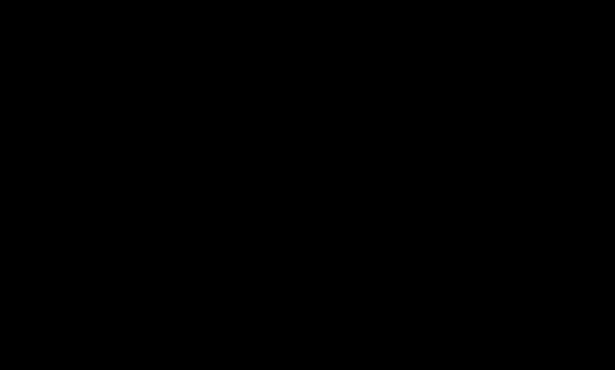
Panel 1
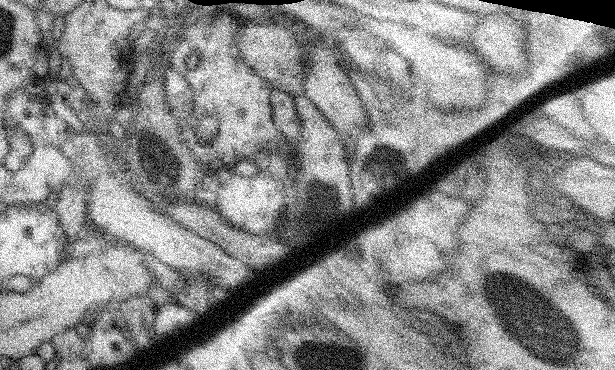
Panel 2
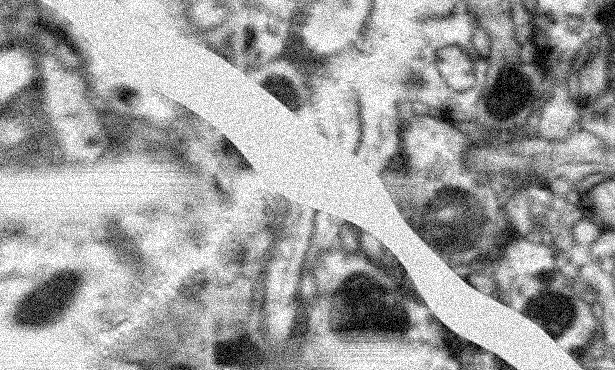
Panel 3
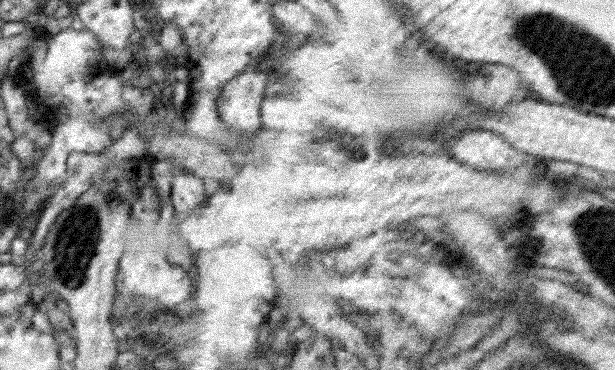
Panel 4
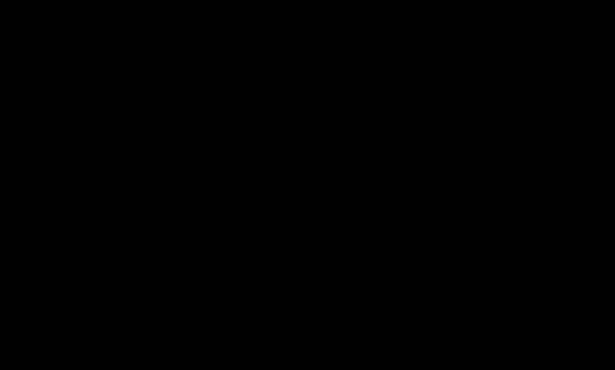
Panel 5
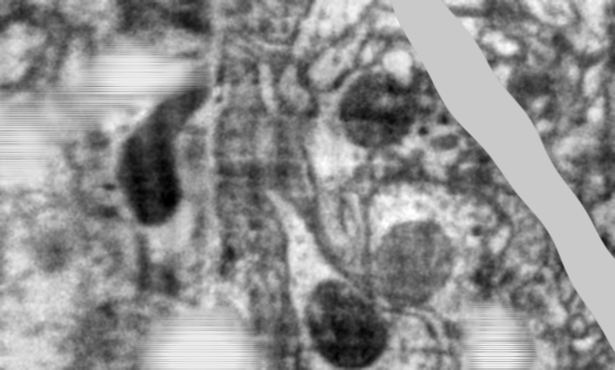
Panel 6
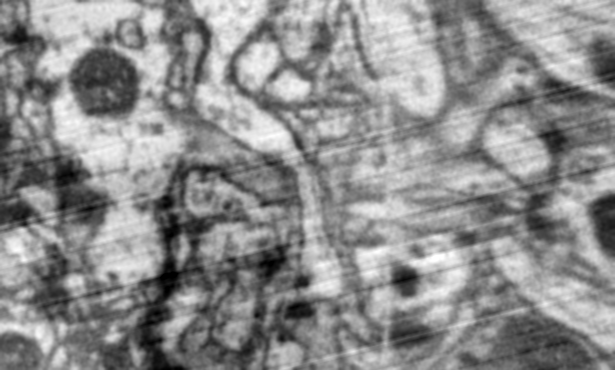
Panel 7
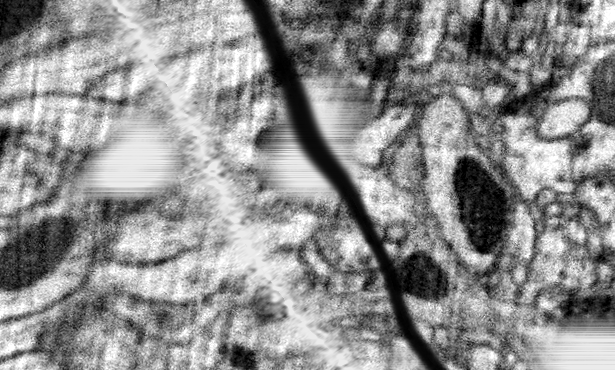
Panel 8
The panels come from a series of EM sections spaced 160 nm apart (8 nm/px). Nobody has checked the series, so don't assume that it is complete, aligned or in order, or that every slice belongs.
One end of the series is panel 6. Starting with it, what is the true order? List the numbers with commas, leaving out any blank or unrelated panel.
6, 3, 2, 8, 4, 7

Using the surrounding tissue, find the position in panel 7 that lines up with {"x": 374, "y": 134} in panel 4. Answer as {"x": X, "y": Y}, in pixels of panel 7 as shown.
{"x": 390, "y": 102}

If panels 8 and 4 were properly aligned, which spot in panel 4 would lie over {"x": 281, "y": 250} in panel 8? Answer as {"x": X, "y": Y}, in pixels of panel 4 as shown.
{"x": 297, "y": 321}

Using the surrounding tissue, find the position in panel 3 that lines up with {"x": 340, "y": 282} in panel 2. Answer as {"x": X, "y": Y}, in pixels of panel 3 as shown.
{"x": 240, "y": 284}

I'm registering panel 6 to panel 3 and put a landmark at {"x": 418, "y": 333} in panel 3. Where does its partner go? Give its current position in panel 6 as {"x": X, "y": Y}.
{"x": 395, "y": 341}

